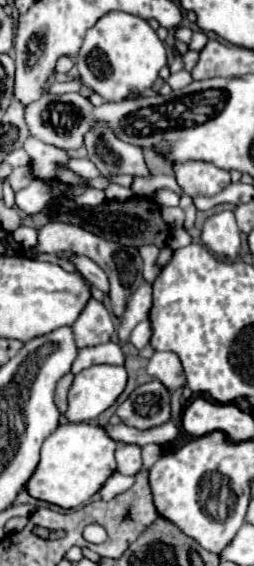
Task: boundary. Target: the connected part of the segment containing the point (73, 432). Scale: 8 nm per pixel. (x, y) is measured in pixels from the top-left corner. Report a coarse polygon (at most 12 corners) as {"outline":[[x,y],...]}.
{"outline":[[61,424],[27,492],[71,510],[115,472],[99,424]]}

